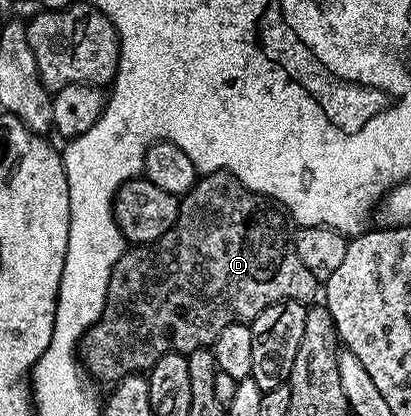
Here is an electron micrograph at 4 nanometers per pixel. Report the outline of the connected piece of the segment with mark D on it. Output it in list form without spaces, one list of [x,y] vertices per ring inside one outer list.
[[[218,171],[198,176],[197,182],[191,187],[191,191],[187,191],[185,196],[180,198],[177,206],[177,218],[173,226],[159,239],[149,242],[148,245],[126,248],[125,253],[119,259],[119,263],[115,263],[115,267],[111,271],[111,283],[107,287],[107,303],[103,307],[103,315],[86,331],[79,346],[79,360],[84,372],[94,382],[109,381],[108,383],[116,383],[123,377],[144,374],[152,369],[153,364],[160,357],[168,353],[188,355],[194,353],[196,349],[212,346],[216,337],[225,327],[229,327],[231,324],[252,323],[264,309],[275,303],[280,301],[312,302],[314,300],[312,297],[316,293],[318,296],[319,282],[315,279],[315,275],[311,275],[311,271],[307,271],[307,267],[303,267],[299,255],[295,255],[293,233],[288,224],[290,225],[290,222],[287,220],[286,214],[270,198],[262,197],[261,194],[251,191],[233,174]]]

